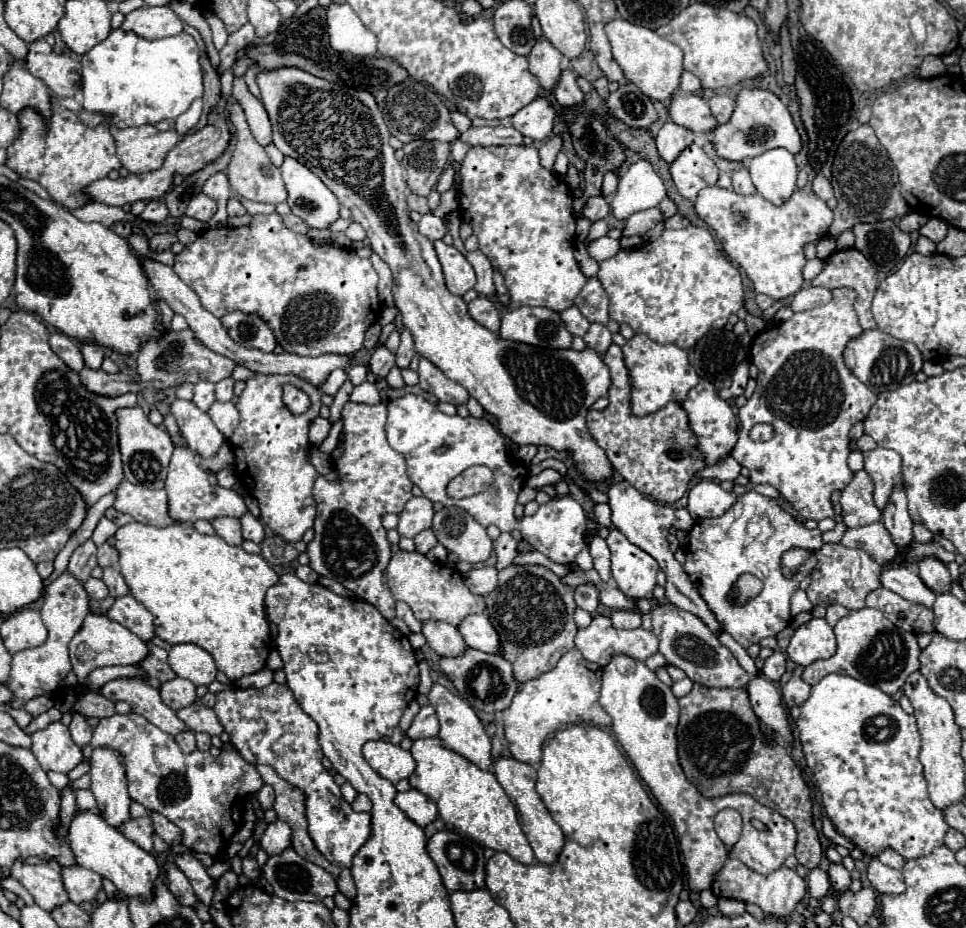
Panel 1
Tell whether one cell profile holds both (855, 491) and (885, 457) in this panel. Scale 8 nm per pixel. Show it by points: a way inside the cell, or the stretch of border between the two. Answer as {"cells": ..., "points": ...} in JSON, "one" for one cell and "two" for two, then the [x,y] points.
{"cells":"two","points":[[864,469],[866,469],[866,472],[870,473],[870,476],[874,481],[874,502],[877,504],[877,507],[881,509]]}

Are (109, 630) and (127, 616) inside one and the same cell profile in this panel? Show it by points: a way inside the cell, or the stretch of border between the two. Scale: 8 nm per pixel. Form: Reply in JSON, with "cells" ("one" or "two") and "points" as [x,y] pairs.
{"cells":"two","points":[[107,614],[112,620],[119,622],[124,628],[128,628],[130,632],[133,632],[138,638],[147,643]]}

